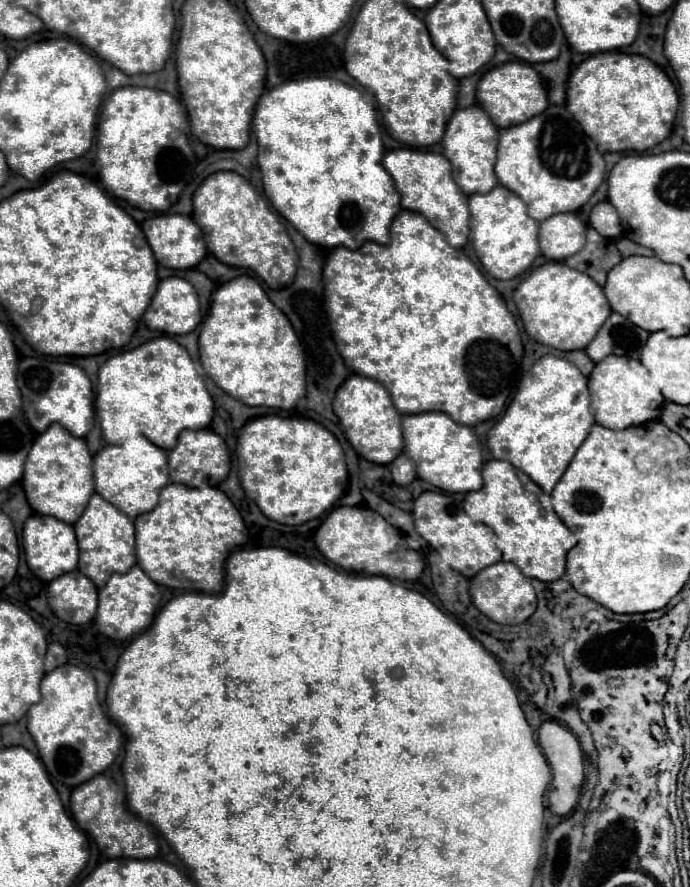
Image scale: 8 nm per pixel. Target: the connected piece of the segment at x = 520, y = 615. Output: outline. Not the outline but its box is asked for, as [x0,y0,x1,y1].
[470,561,536,625]

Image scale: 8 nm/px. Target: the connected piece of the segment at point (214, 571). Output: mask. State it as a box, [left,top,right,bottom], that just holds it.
[134,483,248,593]

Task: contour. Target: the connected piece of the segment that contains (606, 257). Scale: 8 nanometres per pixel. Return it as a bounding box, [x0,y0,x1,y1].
[564,227,622,285]

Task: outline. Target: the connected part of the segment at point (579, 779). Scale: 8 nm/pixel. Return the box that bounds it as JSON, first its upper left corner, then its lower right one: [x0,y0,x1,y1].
[538,721,584,815]

